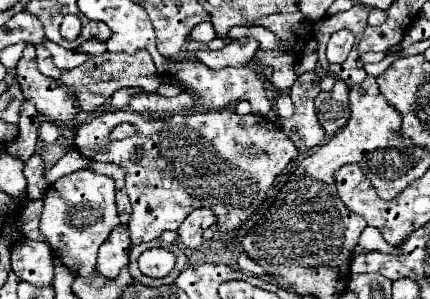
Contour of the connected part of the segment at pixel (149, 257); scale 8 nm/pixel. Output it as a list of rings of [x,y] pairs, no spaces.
[[[148,248],[138,258],[138,268],[142,274],[152,278],[162,278],[172,272],[176,256],[166,248]]]

